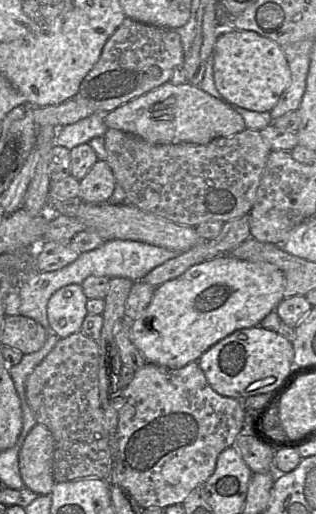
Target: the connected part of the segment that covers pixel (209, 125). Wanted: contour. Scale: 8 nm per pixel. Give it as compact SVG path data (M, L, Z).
M190 83L160 85L104 115L108 129L133 134L149 144L207 144L246 129L243 117L226 103Z

